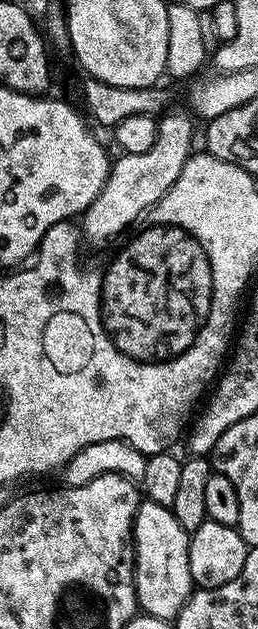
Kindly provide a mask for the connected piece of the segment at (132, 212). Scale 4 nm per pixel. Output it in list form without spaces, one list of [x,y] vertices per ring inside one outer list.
[[[170,110],[158,120],[158,133],[156,142],[144,154],[132,154],[127,152],[119,155],[119,160],[115,159],[110,166],[110,173],[96,198],[87,206],[85,212],[80,217],[80,227],[84,233],[85,239],[94,244],[106,244],[109,240],[114,240],[129,224],[137,225],[145,217],[150,208],[168,194],[168,190],[180,178],[180,170],[184,170],[184,162],[192,155],[190,148],[194,144],[194,124],[196,120],[189,111],[174,112]]]

